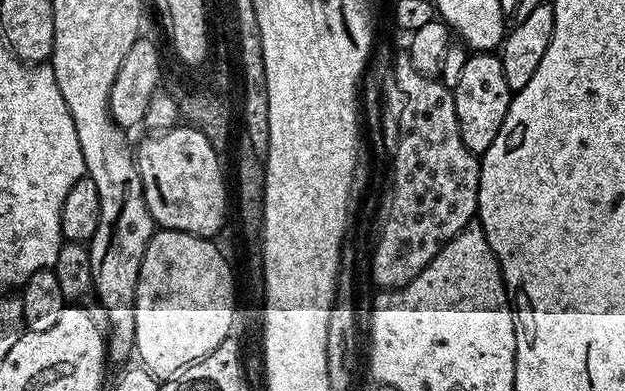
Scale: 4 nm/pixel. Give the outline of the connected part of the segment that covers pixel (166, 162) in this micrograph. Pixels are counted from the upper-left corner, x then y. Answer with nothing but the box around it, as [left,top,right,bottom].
[135,125,227,237]

